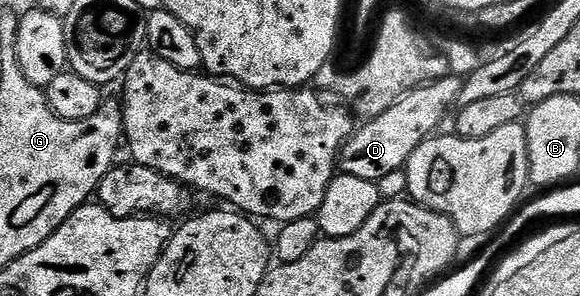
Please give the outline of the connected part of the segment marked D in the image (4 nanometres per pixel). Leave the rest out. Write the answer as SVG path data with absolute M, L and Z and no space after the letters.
M448 75L439 81L428 81L418 85L416 89L409 90L400 101L393 103L393 107L389 107L389 111L377 115L374 119L360 124L356 128L347 142L343 144L343 152L339 154L338 168L349 175L357 175L357 179L365 179L376 183L385 179L385 175L389 175L389 171L404 168L408 159L413 155L413 151L417 151L417 147L438 130L435 128L446 119L447 112L449 112L449 117L452 110L456 108L463 83L464 78L462 76Z

